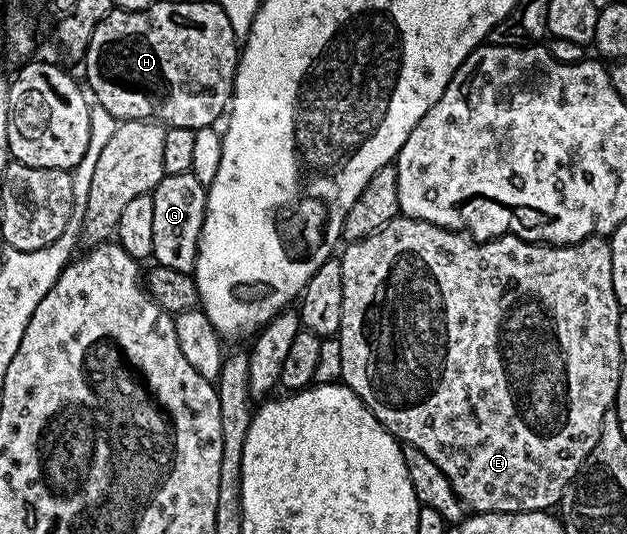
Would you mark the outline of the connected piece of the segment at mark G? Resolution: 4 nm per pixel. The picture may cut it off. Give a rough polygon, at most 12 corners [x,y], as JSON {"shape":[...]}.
{"shape":[[166,175],[152,199],[152,257],[193,273],[207,185]]}

